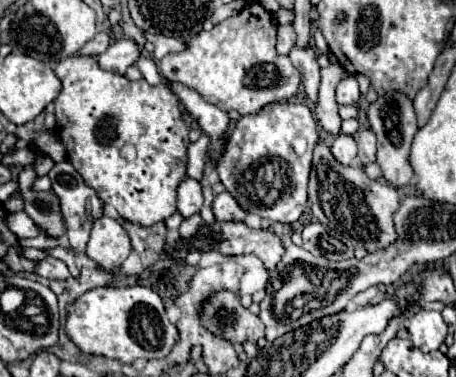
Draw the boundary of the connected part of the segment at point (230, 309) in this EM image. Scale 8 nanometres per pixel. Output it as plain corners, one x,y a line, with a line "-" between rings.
215,290
201,302
199,324
213,336
225,338
233,344
259,340
265,334
265,326
259,316
251,314
249,308
241,304
241,298
229,290

